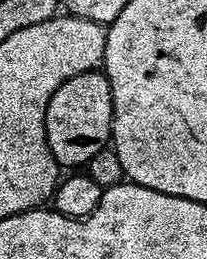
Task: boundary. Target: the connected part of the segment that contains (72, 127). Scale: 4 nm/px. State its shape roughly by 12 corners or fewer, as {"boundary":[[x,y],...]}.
{"boundary":[[68,77],[46,106],[59,168],[107,150],[114,130],[108,77]]}

